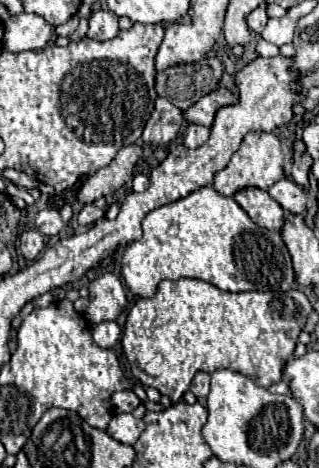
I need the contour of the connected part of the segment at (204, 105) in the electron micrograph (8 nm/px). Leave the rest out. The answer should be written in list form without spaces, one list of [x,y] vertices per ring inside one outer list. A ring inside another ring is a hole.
[[[220,87],[220,89],[214,89],[212,93],[200,97],[192,107],[188,107],[184,111],[184,119],[188,123],[198,123],[198,125],[204,125],[204,127],[212,127],[214,123],[214,115],[220,107],[224,105],[232,105],[236,103],[238,99],[232,95],[232,91],[228,91],[226,87]]]

